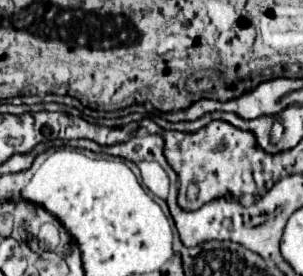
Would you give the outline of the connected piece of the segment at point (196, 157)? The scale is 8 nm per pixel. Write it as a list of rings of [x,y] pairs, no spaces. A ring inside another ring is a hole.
[[[148,121],[148,127],[154,127],[154,133],[160,133],[166,141],[166,149],[164,155],[168,159],[168,163],[172,165],[172,169],[178,173],[180,179],[180,193],[178,193],[178,203],[182,209],[194,211],[200,205],[208,203],[210,199],[216,197],[224,197],[224,193],[232,193],[234,197],[242,197],[246,193],[260,197],[262,191],[256,187],[254,181],[254,157],[268,157],[268,153],[264,153],[258,145],[256,145],[256,137],[252,131],[242,131],[226,121],[212,121],[210,125],[206,125],[204,129],[196,131],[196,133],[182,133],[182,131],[164,131],[162,127],[158,127],[156,123],[152,125]],[[192,185],[198,187],[198,193],[194,193],[194,197],[190,197],[190,189]]]

